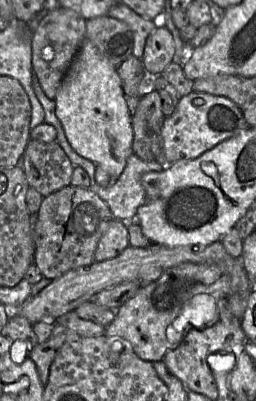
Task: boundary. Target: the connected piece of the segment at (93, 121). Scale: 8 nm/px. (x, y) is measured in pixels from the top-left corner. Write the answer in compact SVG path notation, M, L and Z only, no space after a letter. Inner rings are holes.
M90 40L82 42L56 93L55 104L56 116L72 149L103 168L108 173L109 186L113 185L133 154L133 127L117 67Z

